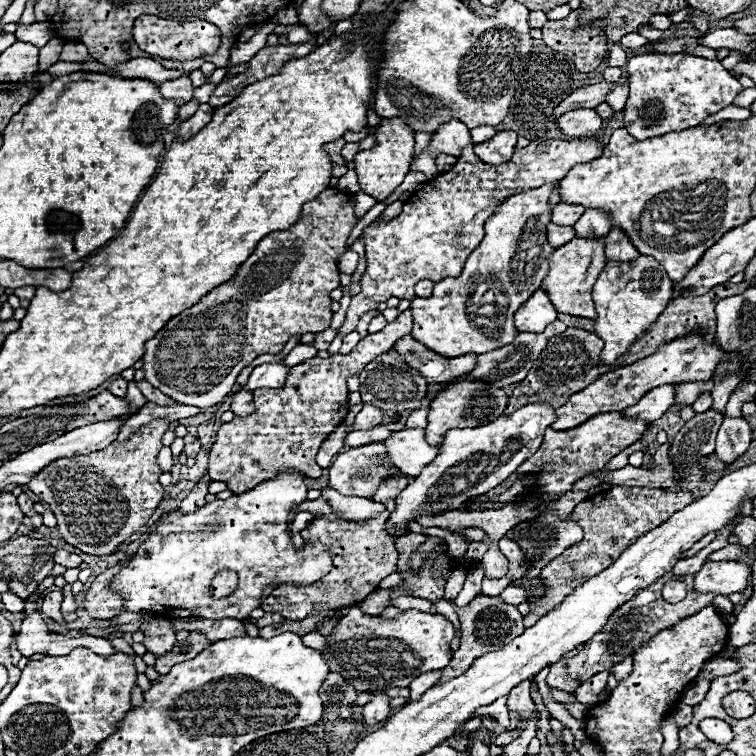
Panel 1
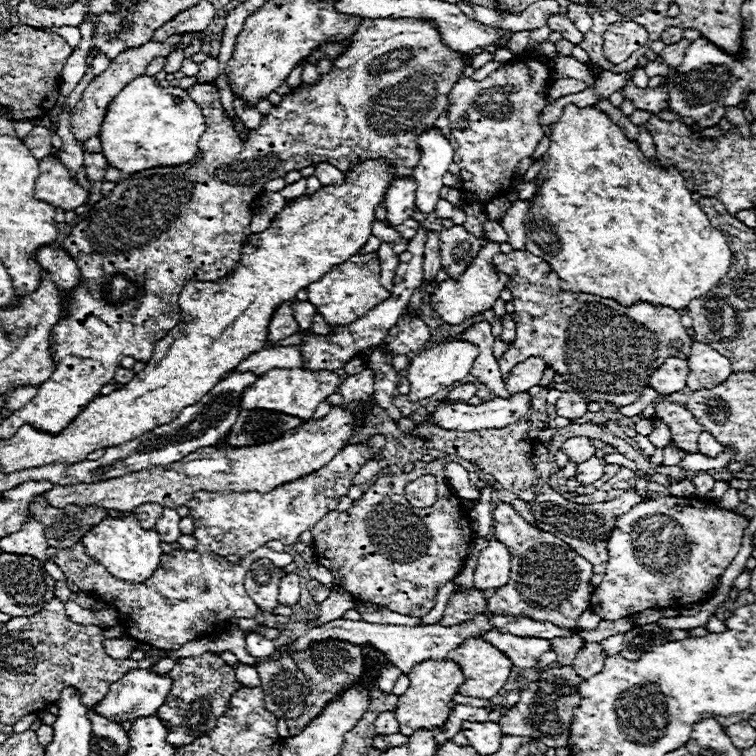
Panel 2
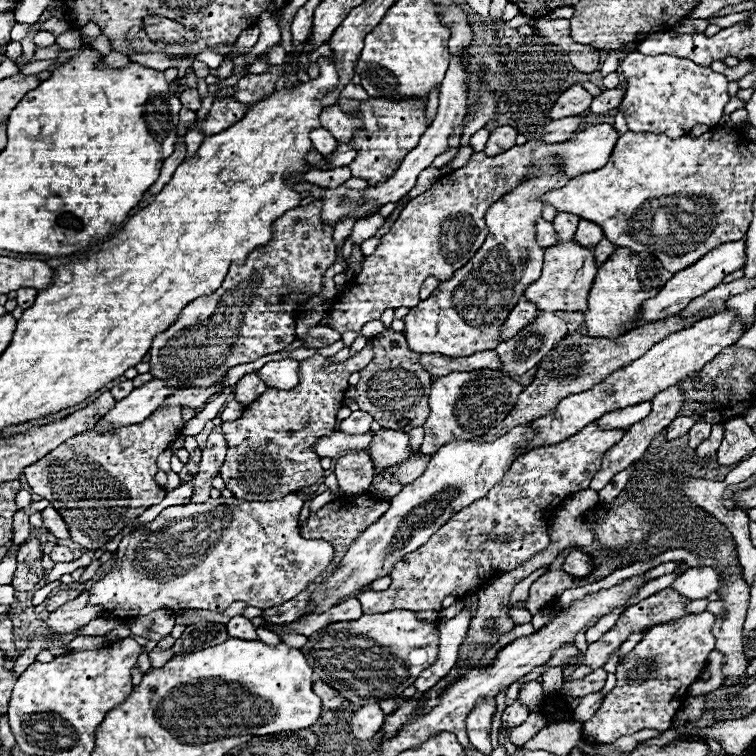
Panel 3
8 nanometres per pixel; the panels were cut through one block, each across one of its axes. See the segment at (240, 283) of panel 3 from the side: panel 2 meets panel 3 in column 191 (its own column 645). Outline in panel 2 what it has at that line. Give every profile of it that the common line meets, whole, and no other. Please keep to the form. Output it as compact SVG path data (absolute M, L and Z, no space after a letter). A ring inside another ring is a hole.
M512 250L508 254L498 254L494 258L494 266L510 276L510 292L514 296L514 322L516 322L516 338L512 342L512 350L520 354L520 358L542 356L550 368L554 368L564 380L582 394L592 394L598 400L628 406L632 404L640 392L648 386L650 372L656 372L662 366L662 360L670 356L688 358L692 338L686 334L686 328L680 324L680 314L672 308L654 308L652 304L634 304L630 308L620 306L614 300L604 300L600 296L590 294L574 294L560 290L560 278L550 270L546 262L526 250Z

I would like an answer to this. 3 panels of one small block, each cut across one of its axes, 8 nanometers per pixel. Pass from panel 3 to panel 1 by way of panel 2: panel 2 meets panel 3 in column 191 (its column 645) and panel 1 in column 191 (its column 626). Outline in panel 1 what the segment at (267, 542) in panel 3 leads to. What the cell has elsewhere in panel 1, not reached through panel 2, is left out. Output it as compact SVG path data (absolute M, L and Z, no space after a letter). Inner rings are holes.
M282 472L274 480L226 500L214 500L196 512L166 512L156 520L156 530L138 548L130 562L112 578L110 588L124 598L128 612L154 612L172 618L238 618L244 620L262 604L266 586L308 586L324 578L332 568L332 556L320 542L296 548L290 524L298 506L306 500L304 476ZM222 570L238 574L236 590L220 600L210 598L210 584Z

